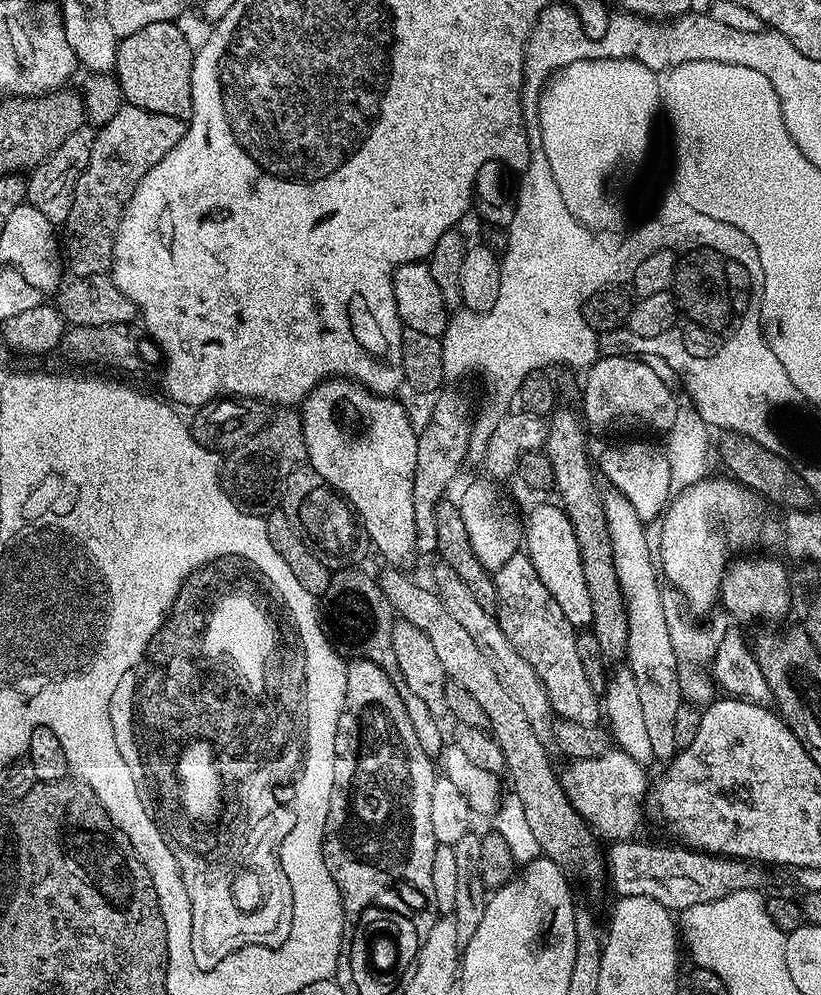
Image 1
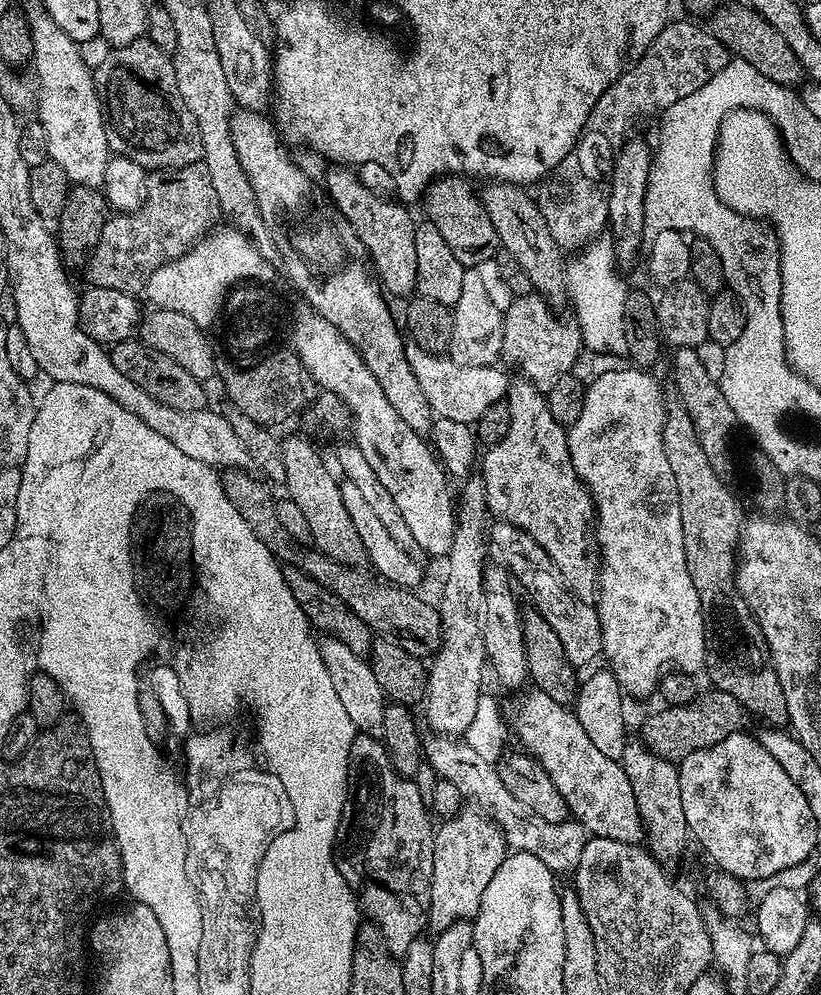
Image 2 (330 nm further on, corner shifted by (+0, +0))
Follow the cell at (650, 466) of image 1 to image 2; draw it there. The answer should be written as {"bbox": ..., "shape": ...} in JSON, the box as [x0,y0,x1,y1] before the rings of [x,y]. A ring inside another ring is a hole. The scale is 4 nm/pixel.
{"bbox":[567,366,705,697],"shape":[[[630,366],[626,370],[610,370],[606,374],[596,376],[593,384],[587,385],[584,394],[582,414],[578,414],[578,422],[567,429],[568,449],[574,462],[574,470],[580,475],[580,481],[588,487],[592,494],[592,503],[596,506],[594,521],[594,540],[602,549],[600,556],[600,591],[598,593],[598,611],[602,626],[603,659],[608,659],[607,671],[614,674],[621,689],[629,697],[648,696],[660,687],[660,679],[669,670],[679,670],[696,674],[705,667],[704,662],[704,615],[700,609],[698,590],[694,582],[690,582],[690,570],[686,570],[684,557],[684,539],[682,538],[682,510],[678,510],[678,486],[674,482],[674,473],[670,471],[670,462],[666,462],[666,446],[662,446],[662,426],[664,425],[664,402],[666,393],[660,389],[658,381],[652,377],[651,371]]]}

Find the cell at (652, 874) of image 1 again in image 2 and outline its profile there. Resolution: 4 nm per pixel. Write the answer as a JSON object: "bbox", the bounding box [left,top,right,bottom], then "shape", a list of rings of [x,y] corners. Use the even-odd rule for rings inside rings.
{"bbox":[424,734,589,874],"shape":[[[436,734],[432,741],[424,744],[424,755],[427,764],[436,769],[439,779],[458,786],[461,797],[468,796],[481,812],[487,812],[488,817],[502,830],[504,841],[513,852],[534,854],[553,874],[571,873],[579,864],[583,847],[589,840],[589,833],[575,819],[569,818],[562,822],[546,822],[546,818],[538,818],[534,810],[522,806],[510,790],[506,790],[500,777],[499,767],[477,755],[463,739],[453,738],[448,734]]]}

